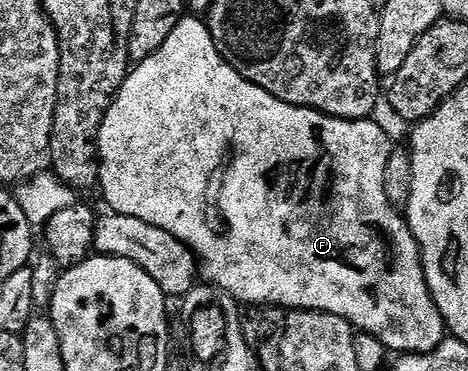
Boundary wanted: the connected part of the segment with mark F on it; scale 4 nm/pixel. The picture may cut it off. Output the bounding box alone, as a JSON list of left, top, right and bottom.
[97,17,449,355]

